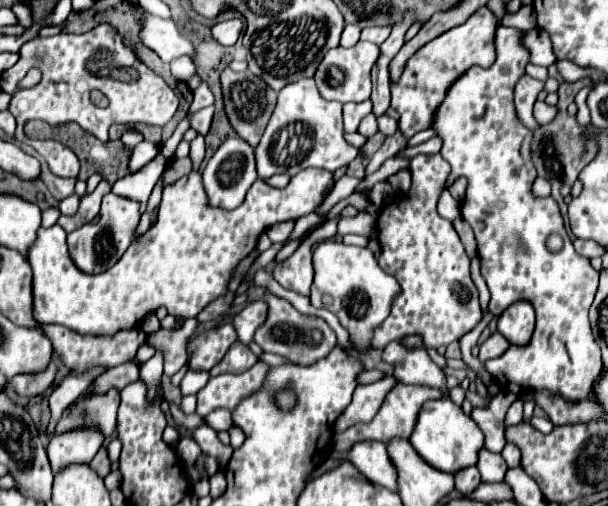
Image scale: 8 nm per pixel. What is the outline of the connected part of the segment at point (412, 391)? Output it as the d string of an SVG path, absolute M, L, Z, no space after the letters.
M399 383L399 385L395 385L387 393L379 413L369 423L357 423L357 425L349 427L347 431L337 433L333 437L333 449L347 451L347 449L351 449L353 443L367 441L367 439L373 439L373 441L389 441L391 437L405 437L405 439L409 439L411 429L415 427L417 413L421 409L421 405L425 401L429 401L429 399L441 399L441 397L443 397L443 389L435 389L435 387L427 387L427 385L403 385L403 383Z

